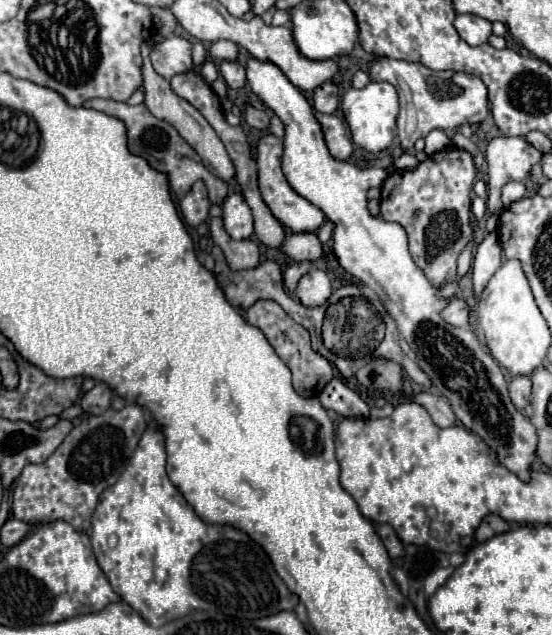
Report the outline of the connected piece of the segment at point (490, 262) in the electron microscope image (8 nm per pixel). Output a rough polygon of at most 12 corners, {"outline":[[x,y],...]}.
{"outline":[[489,234],[477,248],[475,296],[501,266],[501,244]]}

